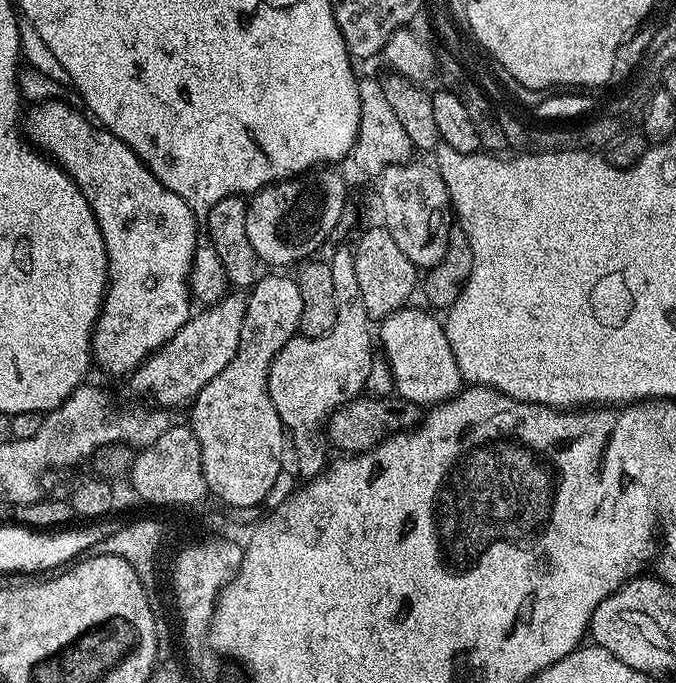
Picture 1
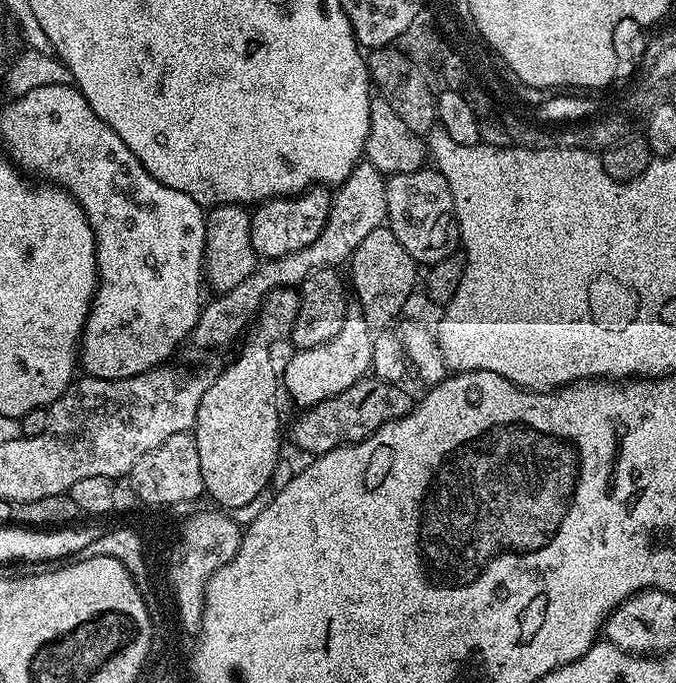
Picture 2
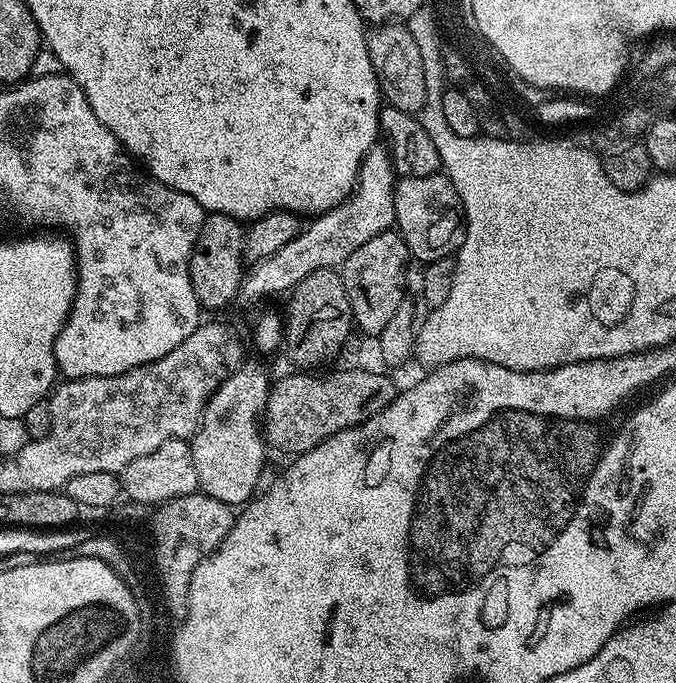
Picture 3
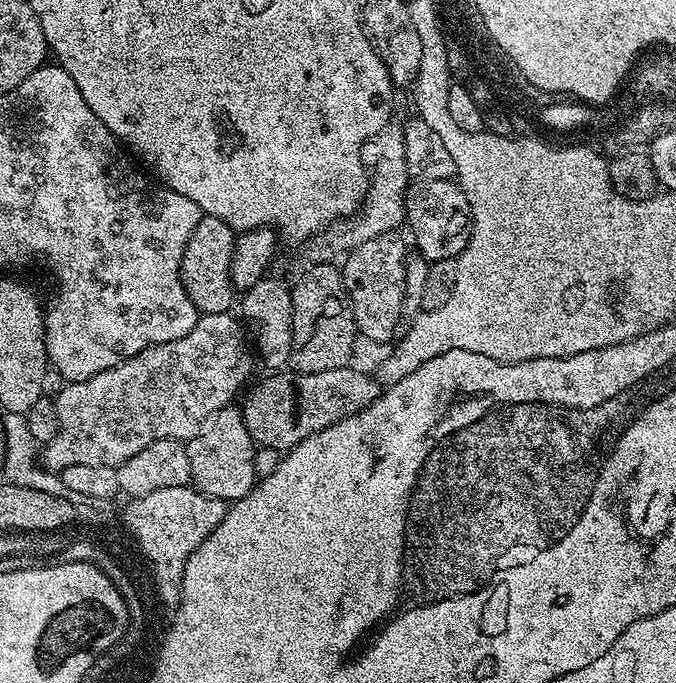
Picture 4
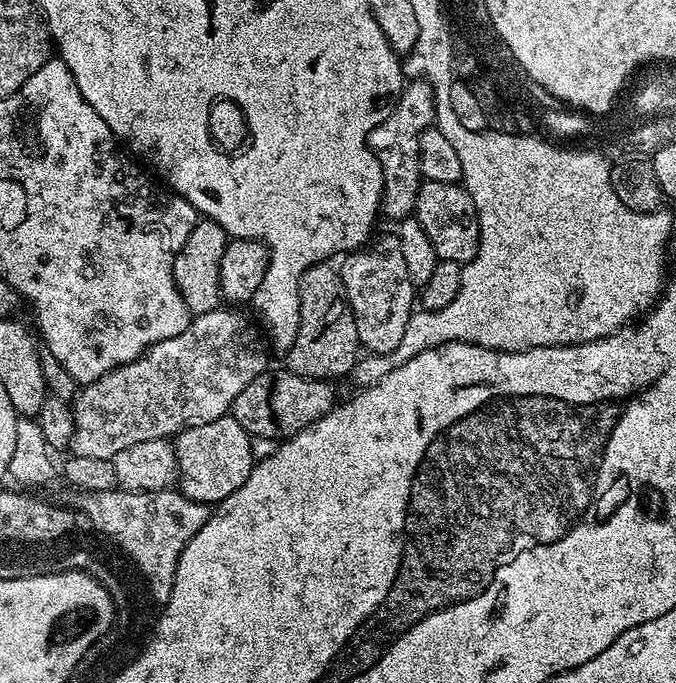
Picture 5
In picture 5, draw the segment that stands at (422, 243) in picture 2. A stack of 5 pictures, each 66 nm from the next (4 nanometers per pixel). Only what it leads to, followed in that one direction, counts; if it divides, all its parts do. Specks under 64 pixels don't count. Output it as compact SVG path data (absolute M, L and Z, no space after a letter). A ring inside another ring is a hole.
M424 180L418 190L414 215L440 260L458 262L463 266L474 258L480 241L478 214L470 194L460 184Z

